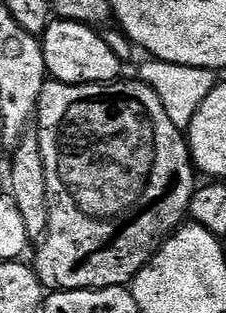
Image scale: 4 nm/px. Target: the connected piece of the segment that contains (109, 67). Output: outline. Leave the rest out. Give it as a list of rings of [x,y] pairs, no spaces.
[[[52,20],[47,23],[41,35],[45,68],[54,81],[63,82],[67,86],[81,84],[101,84],[113,82],[120,77],[121,63],[113,54],[98,29],[86,26],[84,22]]]

